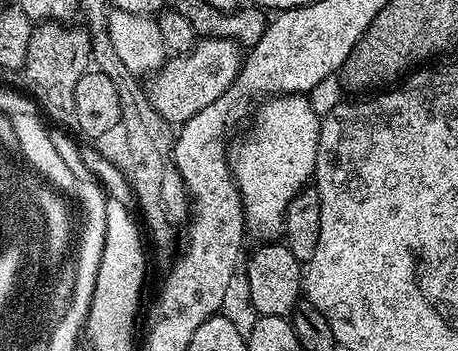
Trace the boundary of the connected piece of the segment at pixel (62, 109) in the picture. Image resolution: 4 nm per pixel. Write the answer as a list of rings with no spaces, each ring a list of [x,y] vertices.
[[[46,20],[35,25],[30,31],[30,39],[26,45],[26,65],[20,71],[21,77],[26,77],[26,86],[30,89],[31,94],[29,94],[29,97],[31,99],[34,97],[38,101],[36,103],[37,109],[51,123],[54,121],[54,124],[62,124],[58,122],[73,123],[76,80],[80,80],[80,76],[87,73],[88,67],[91,65],[90,34],[88,30],[81,25],[80,27],[70,25],[74,24],[63,24],[58,20]]]

